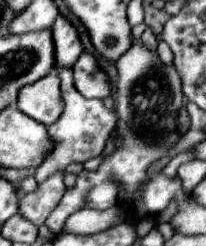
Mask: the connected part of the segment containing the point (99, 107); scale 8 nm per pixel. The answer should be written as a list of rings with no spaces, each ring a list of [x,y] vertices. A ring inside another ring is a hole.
[[[60,67],[56,69],[58,77],[62,79],[62,99],[64,99],[64,111],[60,115],[60,119],[56,123],[52,123],[52,127],[48,127],[48,135],[54,143],[54,151],[46,157],[44,165],[40,165],[34,171],[36,181],[44,181],[50,173],[58,171],[58,169],[66,169],[66,165],[74,163],[74,161],[88,161],[92,157],[102,155],[106,141],[110,139],[112,131],[116,129],[116,113],[114,109],[106,109],[104,103],[100,99],[86,99],[78,93],[78,89],[74,87],[72,81],[72,67]]]

